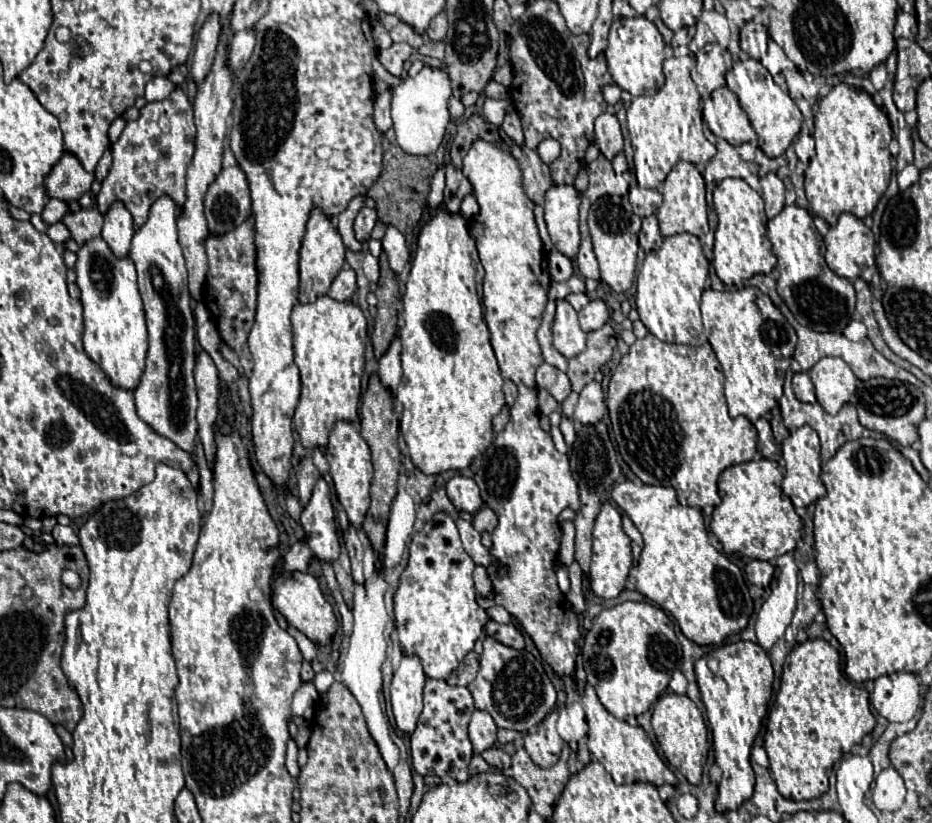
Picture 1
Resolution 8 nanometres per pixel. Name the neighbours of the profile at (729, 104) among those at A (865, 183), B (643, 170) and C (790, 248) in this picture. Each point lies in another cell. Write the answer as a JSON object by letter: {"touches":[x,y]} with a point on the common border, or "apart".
{"A":"apart","B":{"touches":[702,115]},"C":"apart"}

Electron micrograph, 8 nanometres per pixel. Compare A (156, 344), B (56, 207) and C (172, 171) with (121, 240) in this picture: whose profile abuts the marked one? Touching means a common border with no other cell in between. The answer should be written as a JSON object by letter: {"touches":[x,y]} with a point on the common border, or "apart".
{"A":{"touches":[130,243]},"B":"apart","C":{"touches":[126,209]}}

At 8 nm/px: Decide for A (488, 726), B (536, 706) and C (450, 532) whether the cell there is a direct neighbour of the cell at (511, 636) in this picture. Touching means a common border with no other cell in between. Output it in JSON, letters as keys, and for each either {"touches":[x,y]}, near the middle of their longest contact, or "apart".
{"A":"apart","B":{"touches":[503,643]},"C":{"touches":[484,626]}}

